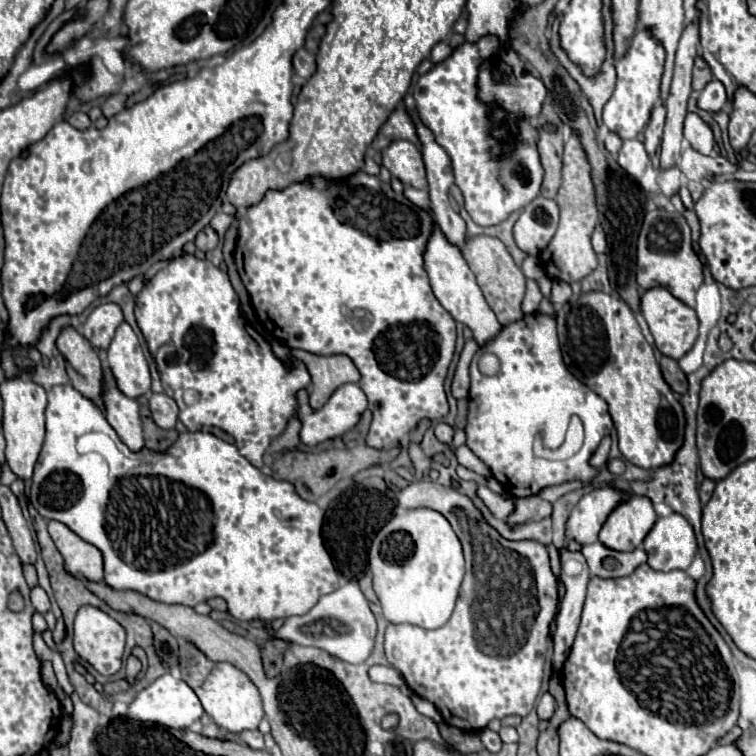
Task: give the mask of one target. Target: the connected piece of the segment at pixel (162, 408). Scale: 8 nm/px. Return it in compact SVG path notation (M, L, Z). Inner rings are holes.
M153 393L149 397L149 409L153 421L163 429L173 429L177 423L177 403L165 393Z

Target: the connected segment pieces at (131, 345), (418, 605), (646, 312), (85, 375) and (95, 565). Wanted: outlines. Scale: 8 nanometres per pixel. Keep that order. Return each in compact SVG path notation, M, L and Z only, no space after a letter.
M123 321L117 327L117 333L115 333L107 353L109 353L107 361L117 379L119 389L127 397L133 397L133 399L145 395L151 387L149 365L143 357L139 339L129 323Z
M425 507L409 509L403 515L395 515L381 527L369 547L369 569L373 571L373 589L389 623L409 623L423 629L443 627L449 621L459 595L459 587L465 575L463 565L465 563L461 543L455 531L451 529L449 521L439 511Z
M655 287L655 289L645 291L643 299L641 299L641 311L643 311L643 317L655 339L655 347L663 355L667 355L671 359L681 359L695 345L695 341L699 337L699 321L697 321L695 309L691 309L685 303L681 303L679 299L675 299L665 287Z
M63 327L55 345L57 349L61 347L61 355L67 361L67 375L73 387L105 409L101 401L101 361L93 345L73 327Z
M49 521L49 535L53 537L65 561L65 571L77 579L103 581L103 557L97 547L77 537L67 525Z

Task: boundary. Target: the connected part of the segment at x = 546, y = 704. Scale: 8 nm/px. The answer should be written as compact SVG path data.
M543 693L541 701L539 701L539 705L537 705L537 715L539 715L539 719L551 719L553 711L555 711L555 699L553 699L553 695L551 695L551 693Z

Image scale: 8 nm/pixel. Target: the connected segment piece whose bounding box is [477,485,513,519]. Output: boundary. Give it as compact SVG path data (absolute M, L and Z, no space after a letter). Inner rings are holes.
M479 485L477 487L477 497L489 507L489 511L497 517L497 519L507 519L507 515L513 511L513 499L501 499L501 495L493 493L489 487Z

